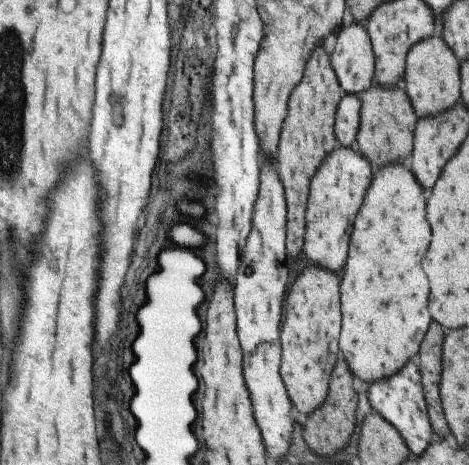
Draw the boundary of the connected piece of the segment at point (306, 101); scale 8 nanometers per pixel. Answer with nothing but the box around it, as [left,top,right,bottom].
[276,47,343,257]

